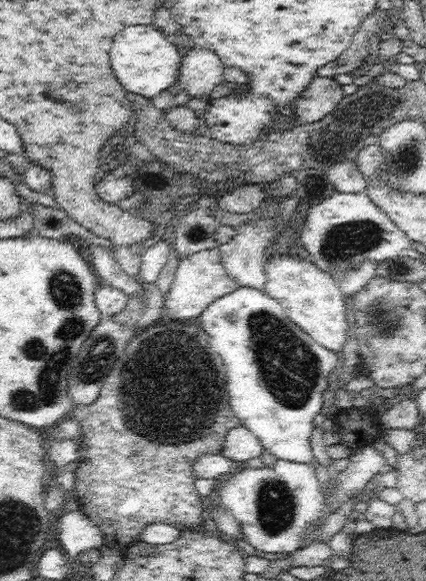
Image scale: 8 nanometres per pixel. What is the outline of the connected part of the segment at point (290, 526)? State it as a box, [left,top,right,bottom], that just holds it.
[216,459,331,553]

